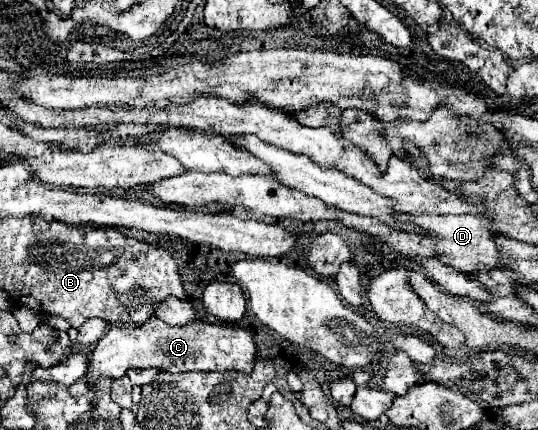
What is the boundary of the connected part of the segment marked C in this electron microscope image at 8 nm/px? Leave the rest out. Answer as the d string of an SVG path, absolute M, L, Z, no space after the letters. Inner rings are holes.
M150 316L146 324L136 328L110 328L104 338L96 344L90 356L88 380L96 382L100 374L110 378L120 378L128 368L158 368L164 372L226 372L240 370L252 372L258 346L252 332L232 326L232 324L210 324L204 320L192 320L188 326L170 326L160 318Z

